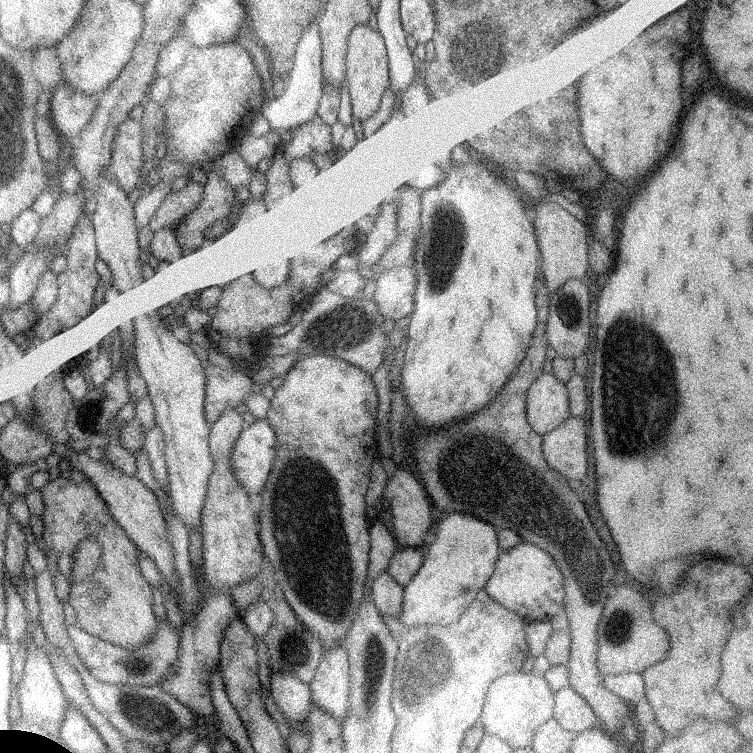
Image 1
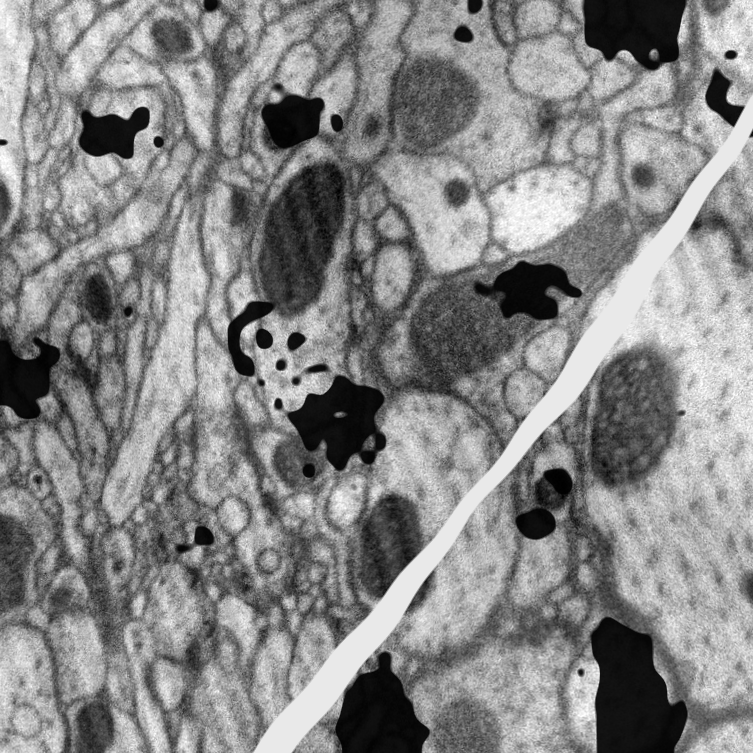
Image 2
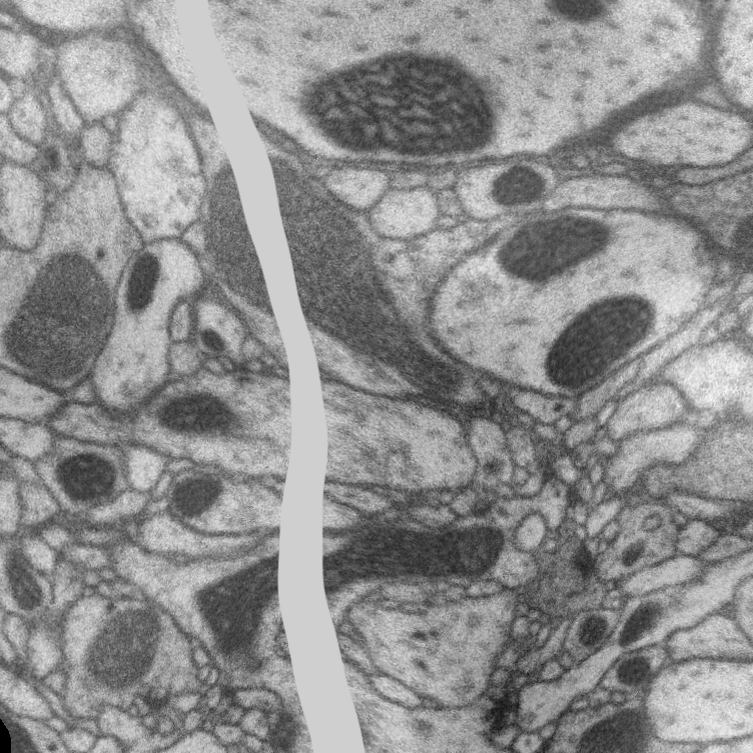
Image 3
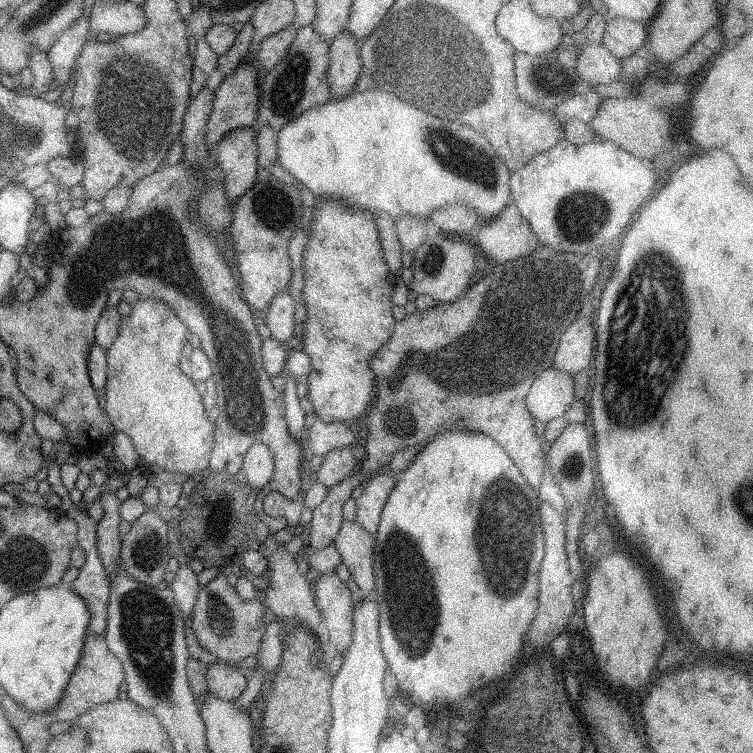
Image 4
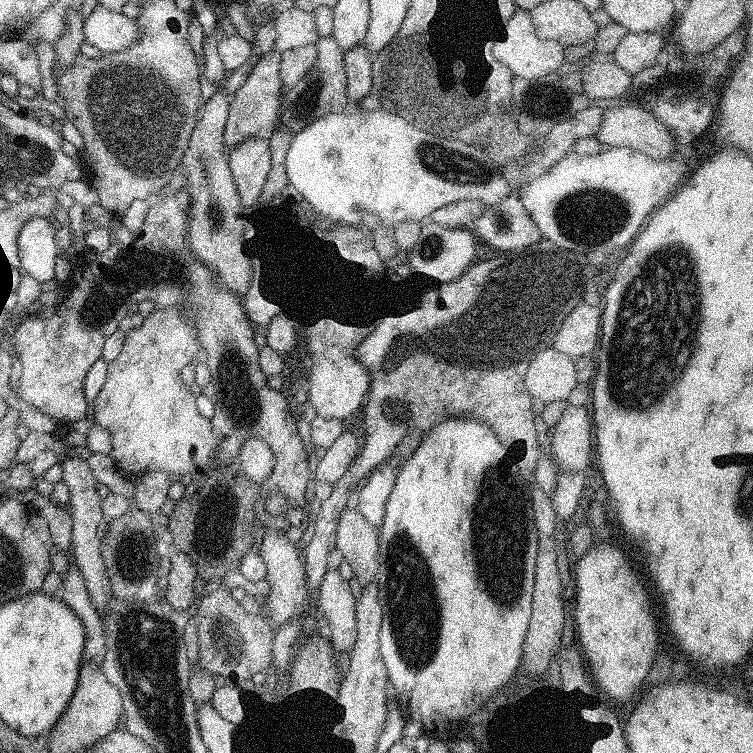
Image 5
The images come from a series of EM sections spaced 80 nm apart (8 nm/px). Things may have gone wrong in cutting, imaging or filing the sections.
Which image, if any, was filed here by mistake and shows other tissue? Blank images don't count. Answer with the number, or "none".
none

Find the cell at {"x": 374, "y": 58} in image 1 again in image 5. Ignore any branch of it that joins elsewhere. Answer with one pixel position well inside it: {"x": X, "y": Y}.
{"x": 338, "y": 606}

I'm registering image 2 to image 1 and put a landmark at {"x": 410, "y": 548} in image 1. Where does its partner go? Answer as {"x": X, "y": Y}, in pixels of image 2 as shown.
{"x": 391, "y": 241}

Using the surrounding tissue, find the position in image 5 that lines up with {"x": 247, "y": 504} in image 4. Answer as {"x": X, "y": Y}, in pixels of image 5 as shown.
{"x": 241, "y": 506}

